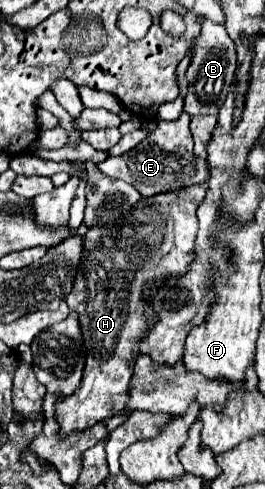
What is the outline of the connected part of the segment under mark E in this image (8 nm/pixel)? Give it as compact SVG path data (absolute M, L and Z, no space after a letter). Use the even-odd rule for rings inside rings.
M182 113L176 121L158 119L156 129L148 133L148 137L140 145L136 145L134 149L130 149L120 157L108 157L106 161L98 163L98 169L112 179L122 179L134 185L134 189L138 189L142 197L152 197L158 193L202 185L208 181L208 163L206 159L198 159L194 155L192 151L194 143L188 125L190 125L190 117L186 113Z

